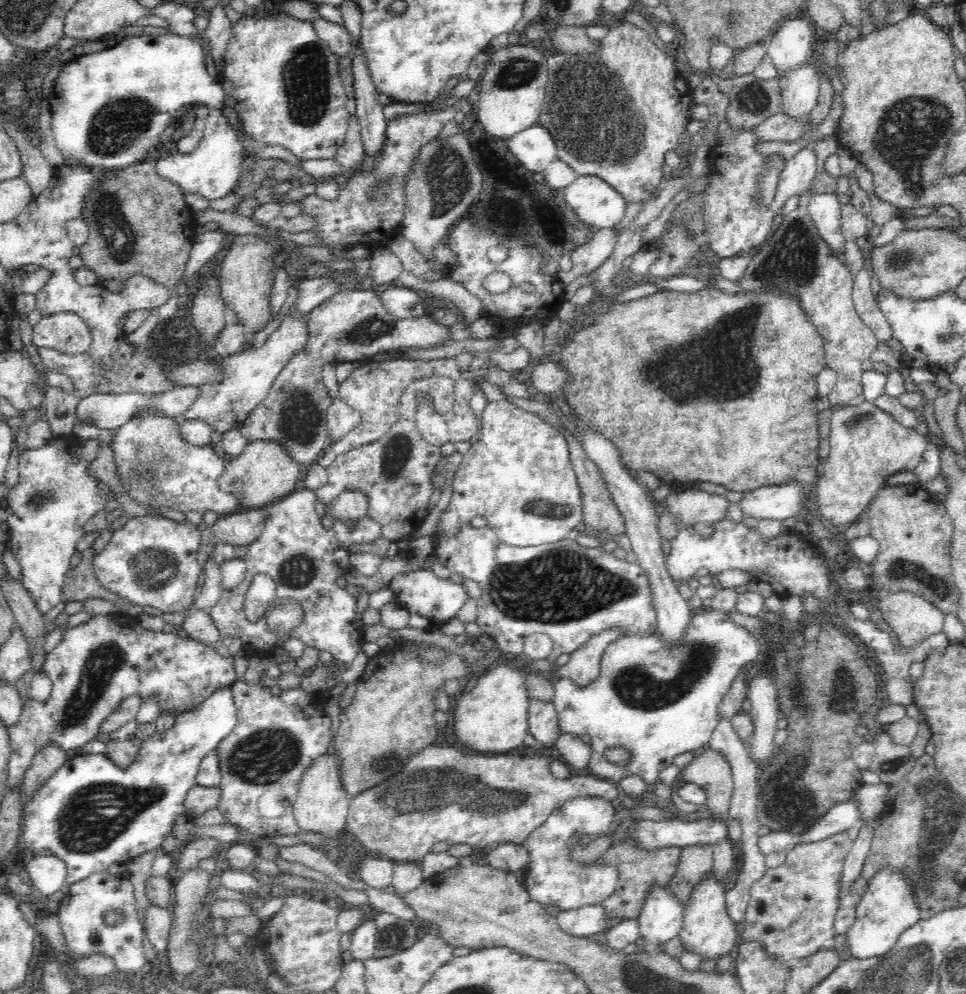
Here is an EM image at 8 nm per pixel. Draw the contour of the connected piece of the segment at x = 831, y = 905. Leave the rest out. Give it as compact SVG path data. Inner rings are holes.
M839 832L827 840L798 844L786 852L785 862L775 868L769 868L752 886L750 900L747 903L746 917L740 924L739 936L744 939L757 939L764 943L768 951L778 955L780 959L788 959L794 964L797 959L806 958L818 950L833 950L834 920L840 909L840 876L842 874L845 858L852 849L853 841L847 832Z

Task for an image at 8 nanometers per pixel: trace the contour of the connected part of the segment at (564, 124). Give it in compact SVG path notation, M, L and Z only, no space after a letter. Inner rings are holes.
M628 21L616 22L610 32L600 41L598 48L594 52L582 54L570 54L553 52L547 54L547 71L548 80L546 86L545 100L543 101L542 112L538 124L548 128L556 141L557 155L560 156L562 162L570 164L574 168L576 174L582 176L595 176L602 178L614 187L623 200L626 201L626 210L634 210L634 206L638 206L638 210L642 210L642 206L646 206L648 202L652 202L654 198L658 198L659 191L662 190L662 166L664 166L664 154L668 150L676 149L678 145L678 137L684 132L684 127L690 121L691 106L693 103L693 91L686 83L684 77L677 71L672 56L666 49L662 50L656 45L652 36L646 30L637 28L636 25Z

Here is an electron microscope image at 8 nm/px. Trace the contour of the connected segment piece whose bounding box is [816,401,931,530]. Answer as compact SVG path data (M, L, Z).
M873 402L838 406L831 416L830 452L820 463L816 484L820 516L843 530L864 515L870 501L886 486L885 478L898 470L913 470L931 442L915 428L904 428Z

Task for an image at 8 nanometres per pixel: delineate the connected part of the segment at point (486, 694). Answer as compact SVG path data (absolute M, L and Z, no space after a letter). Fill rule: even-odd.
M493 664L470 692L464 692L458 698L454 708L454 732L464 747L470 746L472 752L486 755L486 752L502 754L523 746L524 738L529 734L527 700L530 699L526 691L525 673L525 666L516 669Z

